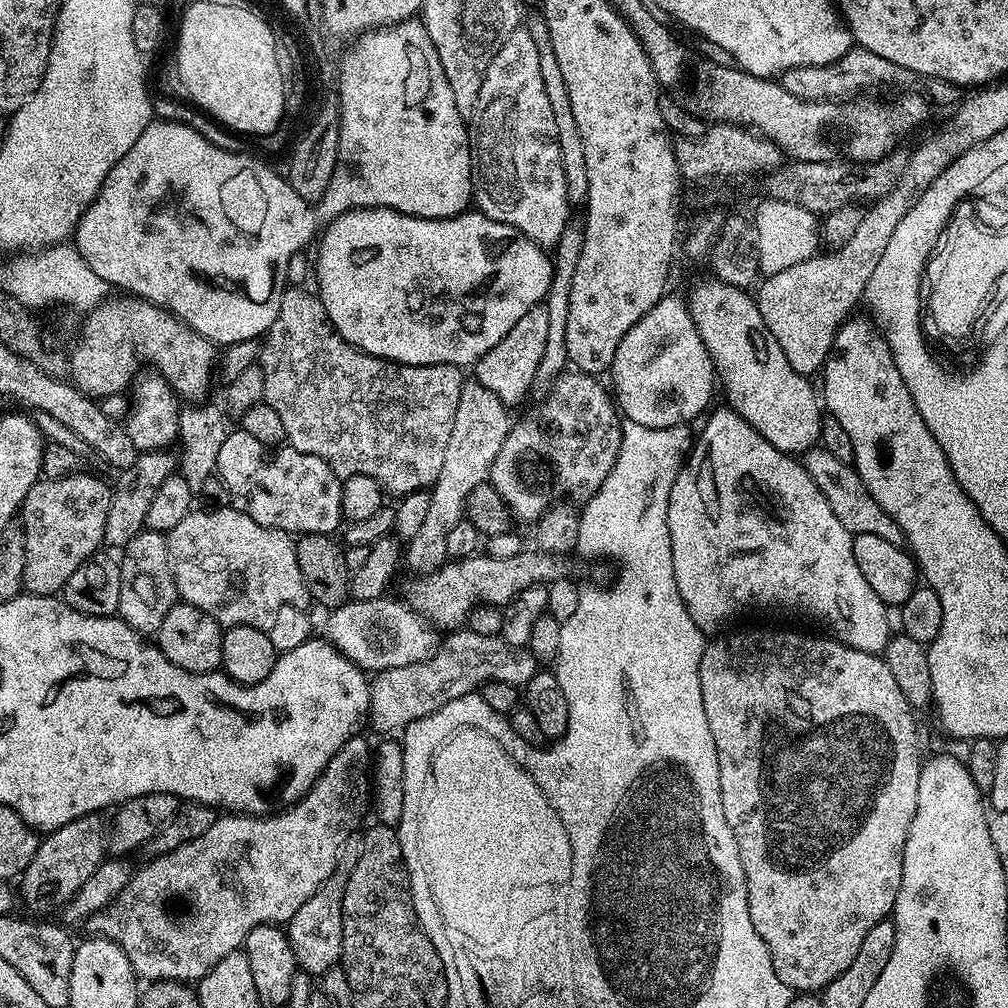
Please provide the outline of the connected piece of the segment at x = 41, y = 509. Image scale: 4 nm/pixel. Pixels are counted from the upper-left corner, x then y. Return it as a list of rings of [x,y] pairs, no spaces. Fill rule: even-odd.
[[[77,470],[57,480],[41,478],[26,494],[18,513],[18,522],[24,527],[26,538],[25,593],[33,596],[63,593],[70,574],[101,551],[113,489],[107,488],[99,475],[91,475]]]

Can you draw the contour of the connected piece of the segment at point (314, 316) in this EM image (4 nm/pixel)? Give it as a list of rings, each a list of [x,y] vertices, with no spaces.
[[[292,287],[284,292],[278,316],[262,337],[258,363],[266,382],[263,403],[268,404],[270,410],[276,411],[278,418],[282,418],[284,439],[291,447],[297,448],[299,452],[314,454],[318,458],[322,458],[322,462],[326,462],[330,466],[330,470],[334,470],[334,474],[341,478],[366,474],[366,478],[374,478],[374,482],[378,482],[385,493],[393,492],[396,498],[403,498],[412,492],[431,489],[433,482],[438,478],[438,473],[442,470],[442,461],[446,458],[446,446],[450,443],[450,433],[454,431],[454,414],[458,414],[458,394],[462,394],[462,386],[466,383],[466,376],[460,373],[463,371],[457,365],[410,366],[366,354],[352,344],[346,343],[336,333],[319,295],[312,293],[311,296],[310,293],[303,292],[300,288]]]

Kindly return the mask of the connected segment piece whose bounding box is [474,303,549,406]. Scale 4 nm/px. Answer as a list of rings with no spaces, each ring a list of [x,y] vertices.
[[[535,304],[530,310],[526,310],[526,314],[522,314],[522,318],[518,318],[518,322],[514,322],[514,330],[510,330],[510,334],[506,334],[506,338],[502,338],[498,346],[482,354],[482,358],[476,361],[474,379],[482,386],[486,386],[490,394],[498,394],[498,398],[505,406],[522,403],[527,398],[528,391],[533,391],[535,374],[538,372],[542,354],[545,353],[548,333],[549,319],[545,305]]]

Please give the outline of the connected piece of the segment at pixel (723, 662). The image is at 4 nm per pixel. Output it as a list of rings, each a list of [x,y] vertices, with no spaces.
[[[736,632],[733,636],[724,635],[728,634],[717,635],[705,643],[704,653],[700,659],[700,681],[702,682],[702,702],[706,710],[706,722],[710,722],[714,750],[718,750],[718,782],[722,785],[722,810],[726,813],[726,822],[734,834],[734,842],[738,842],[738,854],[742,858],[742,870],[748,891],[750,922],[754,922],[754,930],[758,930],[758,938],[762,938],[762,942],[766,942],[766,950],[770,950],[770,962],[774,966],[774,974],[778,974],[778,978],[783,984],[796,994],[816,994],[830,982],[834,982],[834,978],[838,978],[838,974],[842,974],[846,970],[846,966],[850,966],[850,962],[854,962],[854,957],[858,955],[858,949],[862,946],[866,934],[870,934],[870,929],[873,926],[878,926],[878,922],[889,919],[892,915],[892,908],[896,904],[896,895],[902,882],[902,858],[904,857],[906,838],[910,830],[910,822],[914,818],[918,806],[918,778],[920,777],[922,755],[920,756],[920,740],[916,737],[917,713],[910,706],[910,702],[906,702],[906,694],[902,694],[902,690],[898,690],[898,681],[894,678],[894,674],[890,674],[890,666],[885,662],[883,655],[854,650],[843,644],[841,640],[829,638],[827,635],[824,635],[825,637],[807,636],[804,632]]]

